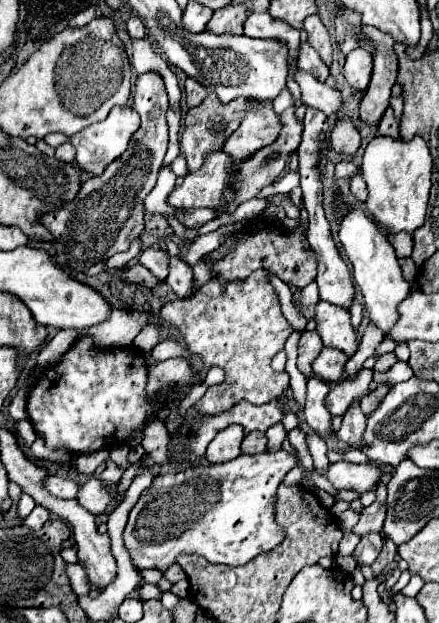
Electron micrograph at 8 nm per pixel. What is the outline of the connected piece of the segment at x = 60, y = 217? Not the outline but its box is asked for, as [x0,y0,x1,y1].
[42,72,168,276]

